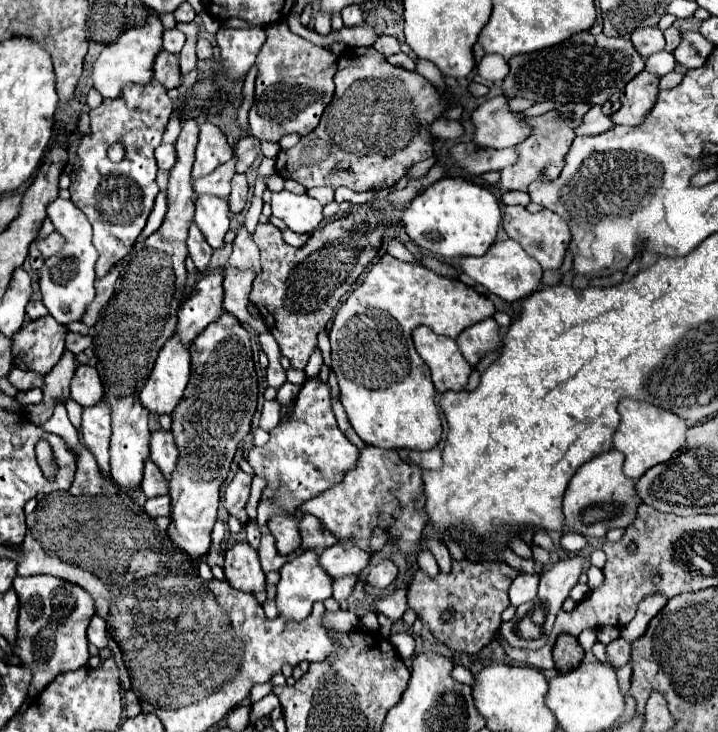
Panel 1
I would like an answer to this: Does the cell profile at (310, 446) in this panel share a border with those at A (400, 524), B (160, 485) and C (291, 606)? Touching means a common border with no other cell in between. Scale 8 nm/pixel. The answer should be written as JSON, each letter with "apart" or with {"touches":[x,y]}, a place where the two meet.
{"A":{"touches":[299,506]},"B":"apart","C":{"touches":[286,562]}}

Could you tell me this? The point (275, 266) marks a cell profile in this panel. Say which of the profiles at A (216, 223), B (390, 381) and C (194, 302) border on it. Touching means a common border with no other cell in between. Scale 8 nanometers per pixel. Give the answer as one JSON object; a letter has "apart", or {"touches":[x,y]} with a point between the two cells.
{"A":"apart","B":{"touches":[365,271]},"C":"apart"}

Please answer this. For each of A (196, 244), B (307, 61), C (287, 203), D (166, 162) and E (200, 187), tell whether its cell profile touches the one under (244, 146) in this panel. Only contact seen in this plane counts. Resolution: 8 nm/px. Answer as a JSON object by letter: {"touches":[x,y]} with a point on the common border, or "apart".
{"A":"apart","B":{"touches":[255,137]},"C":"apart","D":"apart","E":{"touches":[237,160]}}

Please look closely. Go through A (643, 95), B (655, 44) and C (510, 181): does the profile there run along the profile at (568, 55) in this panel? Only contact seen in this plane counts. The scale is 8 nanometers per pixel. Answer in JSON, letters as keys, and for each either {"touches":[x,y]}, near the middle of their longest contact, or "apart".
{"A":{"touches":[632,78]},"B":{"touches":[635,47]},"C":{"touches":[575,102]}}

